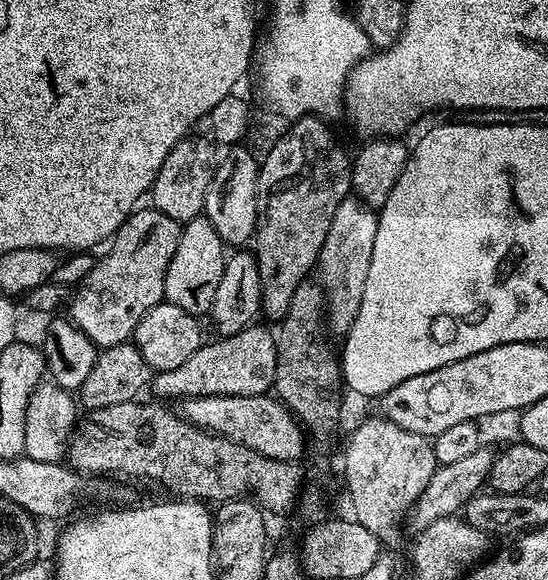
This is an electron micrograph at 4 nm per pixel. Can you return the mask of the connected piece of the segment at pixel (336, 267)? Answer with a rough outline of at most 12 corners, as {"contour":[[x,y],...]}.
{"contour":[[349,198],[318,261],[326,323],[346,334],[370,274],[378,216]]}

